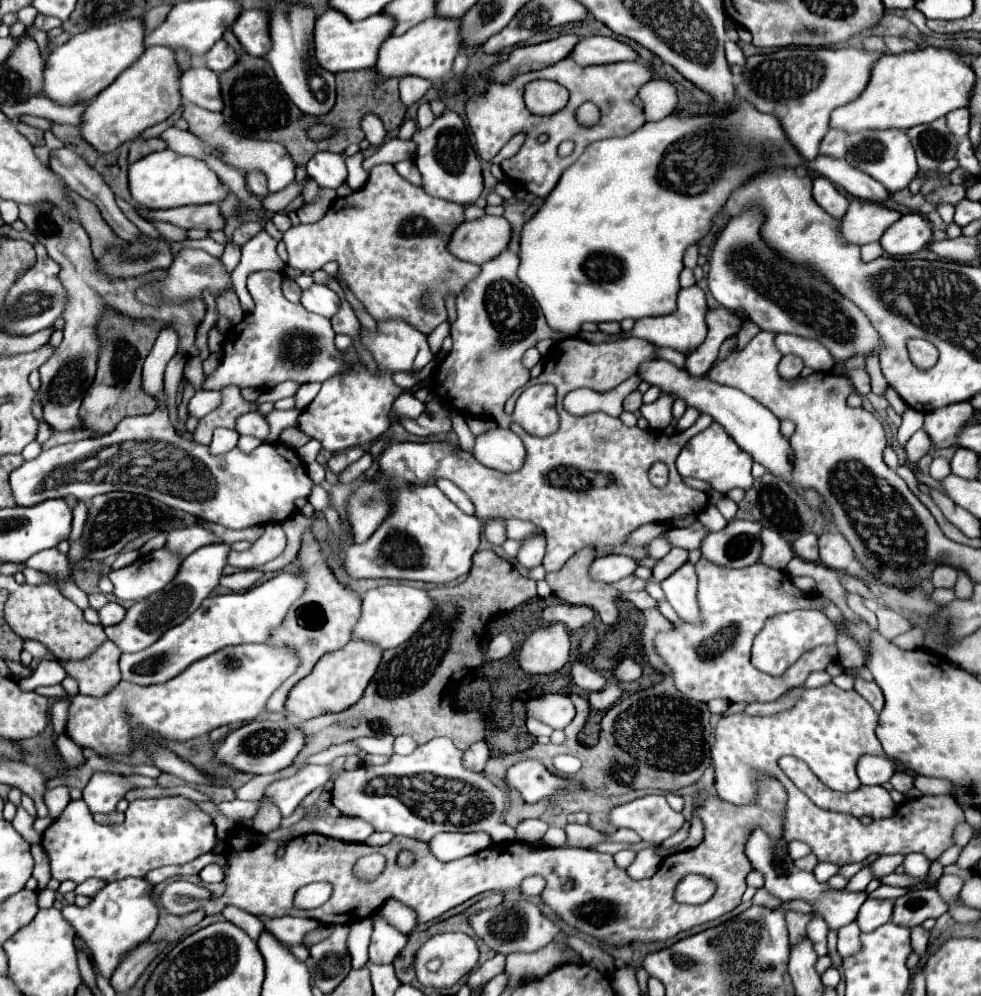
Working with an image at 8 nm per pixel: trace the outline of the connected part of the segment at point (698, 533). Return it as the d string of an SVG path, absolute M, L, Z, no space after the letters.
M693 521L689 527L683 527L683 529L679 529L679 527L669 527L669 529L665 531L667 539L669 539L675 547L683 547L683 549L687 549L687 551L699 549L699 543L703 543L703 539L707 537L707 533L709 533L709 531L707 531L699 521Z

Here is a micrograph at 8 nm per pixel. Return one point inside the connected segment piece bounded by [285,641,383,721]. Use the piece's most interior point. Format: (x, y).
(338, 681)

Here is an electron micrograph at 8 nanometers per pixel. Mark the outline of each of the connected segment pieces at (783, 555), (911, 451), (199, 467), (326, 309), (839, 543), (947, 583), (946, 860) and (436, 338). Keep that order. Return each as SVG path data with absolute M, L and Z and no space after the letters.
M763 529L761 533L761 541L763 541L763 553L761 553L761 563L767 565L779 565L777 569L785 569L787 563L795 557L791 543L787 543L777 531L771 529Z
M917 431L907 443L905 443L905 453L907 453L907 461L917 465L917 461L927 455L931 449L931 439L925 431Z
M155 409L149 415L127 417L109 435L47 449L37 459L25 461L19 469L11 473L11 489L17 505L21 507L31 507L33 503L41 503L45 499L55 499L55 497L67 497L67 495L87 501L99 493L129 491L129 493L157 499L171 509L187 511L195 517L205 517L227 529L245 529L253 525L283 523L295 513L295 501L311 495L313 485L315 483L307 475L305 463L301 463L301 459L293 449L281 443L271 443L271 445L261 443L251 453L233 449L225 455L213 457L207 447L183 439L181 435L175 433L167 409Z
M311 285L301 293L301 305L311 313L331 317L339 311L339 297L325 285Z
M837 531L823 533L819 537L819 549L821 549L821 559L819 561L825 567L835 569L835 571L843 571L855 559L855 555L851 551L851 545Z
M935 565L933 571L933 587L953 587L957 581L957 571L951 565Z
M951 846L949 849L944 851L936 861L939 861L943 866L953 864L957 861L962 849L963 848L960 846Z
M441 323L431 335L429 335L429 347L431 347L431 351L433 351L433 355L437 355L439 353L439 349L441 349L441 343L443 343L443 339L449 335L449 323Z

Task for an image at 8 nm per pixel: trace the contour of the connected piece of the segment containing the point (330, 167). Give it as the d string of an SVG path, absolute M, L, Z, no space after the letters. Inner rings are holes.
M329 151L317 153L307 163L307 175L311 179L315 179L321 187L337 189L347 179L345 157L337 155L337 153L329 153Z

